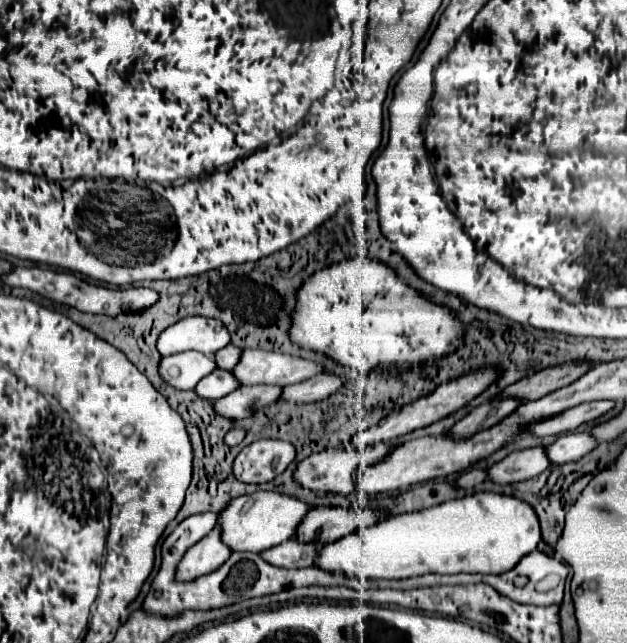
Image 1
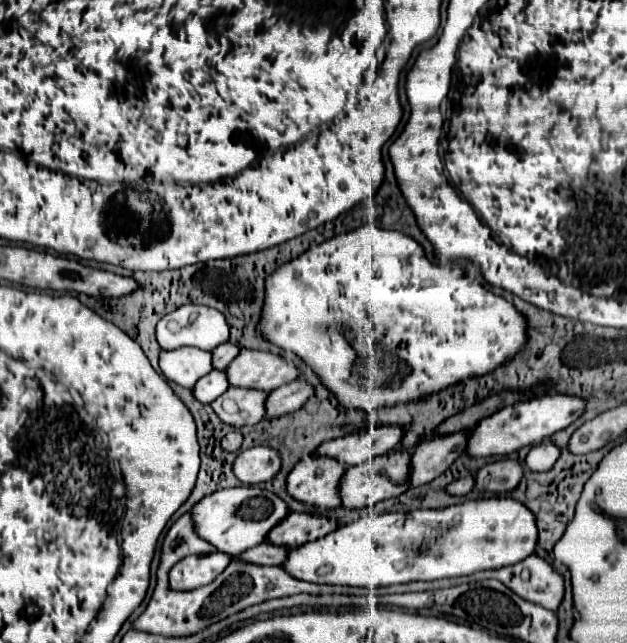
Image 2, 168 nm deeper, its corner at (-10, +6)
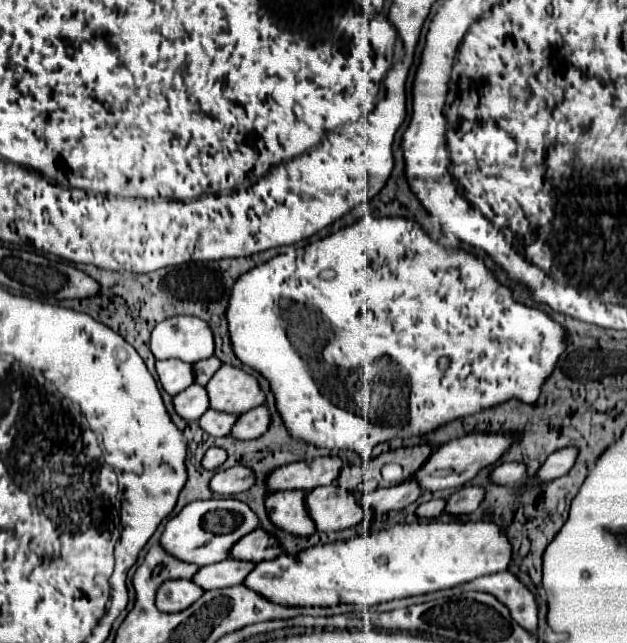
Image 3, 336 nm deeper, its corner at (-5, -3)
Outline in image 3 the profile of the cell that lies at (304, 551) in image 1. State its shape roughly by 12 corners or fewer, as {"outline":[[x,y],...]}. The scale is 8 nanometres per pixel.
{"outline":[[224,559],[200,567],[204,591],[240,585],[254,563]]}

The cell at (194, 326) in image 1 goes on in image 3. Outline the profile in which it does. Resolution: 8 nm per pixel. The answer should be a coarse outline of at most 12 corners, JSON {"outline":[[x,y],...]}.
{"outline":[[198,317],[154,327],[156,359],[196,363],[214,355],[210,327]]}

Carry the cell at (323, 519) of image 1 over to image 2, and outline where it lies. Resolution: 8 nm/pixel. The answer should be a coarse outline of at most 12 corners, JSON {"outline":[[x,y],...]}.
{"outline":[[291,512],[267,542],[299,548],[339,524],[333,518]]}

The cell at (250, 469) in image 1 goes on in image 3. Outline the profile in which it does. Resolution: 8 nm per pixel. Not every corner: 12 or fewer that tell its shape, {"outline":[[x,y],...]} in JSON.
{"outline":[[242,465],[216,471],[208,487],[216,495],[250,489],[254,473]]}

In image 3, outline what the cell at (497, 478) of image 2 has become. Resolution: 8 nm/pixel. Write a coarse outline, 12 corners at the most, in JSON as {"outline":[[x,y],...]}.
{"outline":[[462,487],[446,499],[444,513],[468,515],[484,491]]}

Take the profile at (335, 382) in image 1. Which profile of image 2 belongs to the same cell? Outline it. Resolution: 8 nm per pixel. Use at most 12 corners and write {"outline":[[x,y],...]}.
{"outline":[[303,378],[267,398],[267,418],[299,410],[315,388]]}

